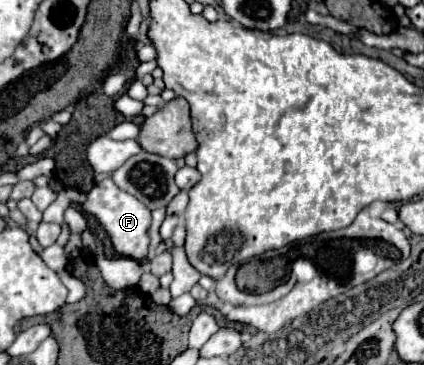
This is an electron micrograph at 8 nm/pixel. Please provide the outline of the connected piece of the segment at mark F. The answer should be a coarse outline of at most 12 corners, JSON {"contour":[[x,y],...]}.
{"contour":[[113,179],[87,193],[117,253],[147,257],[151,209]]}

